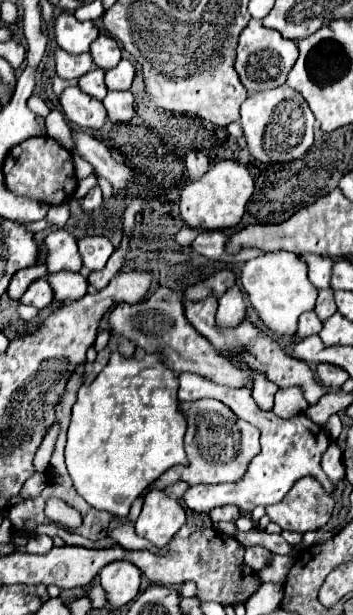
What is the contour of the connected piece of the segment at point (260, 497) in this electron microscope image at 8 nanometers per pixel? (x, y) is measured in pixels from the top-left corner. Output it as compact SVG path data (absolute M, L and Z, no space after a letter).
M179 374L179 400L181 402L195 402L201 398L215 398L221 400L225 406L229 406L239 418L251 422L261 430L261 452L251 460L251 466L247 474L235 482L235 484L215 484L215 486L189 486L189 490L183 494L183 502L193 512L209 512L215 506L223 504L235 504L243 512L251 512L255 506L269 506L277 504L285 498L285 494L293 488L293 484L303 476L317 478L325 490L331 494L333 484L321 470L321 456L329 446L327 432L311 422L305 414L299 414L295 418L283 420L275 416L273 412L261 410L249 388L227 388L227 386L215 386L213 382L207 382L207 378L199 378L193 374Z

